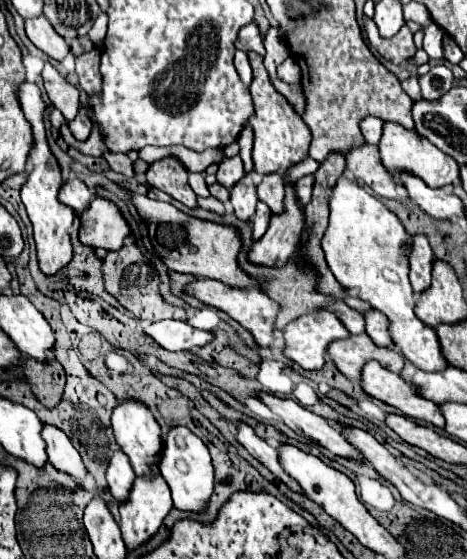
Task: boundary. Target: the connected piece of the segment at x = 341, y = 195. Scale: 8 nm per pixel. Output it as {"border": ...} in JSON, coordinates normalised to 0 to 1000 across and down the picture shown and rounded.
{"border":[[[739,311],[722,322],[713,351],[704,358],[704,408],[692,422],[692,451],[700,472],[730,512],[760,519],[773,537],[786,537],[799,551],[820,558],[837,572],[837,605],[854,619],[859,633],[910,665],[944,665],[961,658],[944,630],[936,594],[889,569],[889,522],[872,497],[872,462],[859,436],[876,429],[876,419],[803,351],[786,347],[764,322],[747,322]]]}

